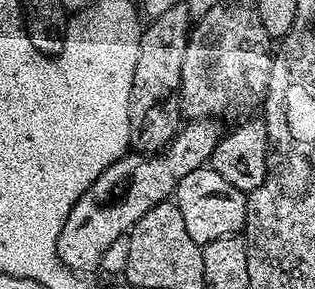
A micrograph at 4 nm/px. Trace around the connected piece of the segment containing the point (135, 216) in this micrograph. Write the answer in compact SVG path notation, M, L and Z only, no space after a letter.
M195 117L187 122L190 123L179 129L174 141L165 150L155 155L127 152L103 171L80 196L80 200L76 200L56 240L58 259L64 266L75 272L97 271L113 241L122 235L129 235L130 229L153 206L167 201L188 172L196 172L209 163L220 137L220 129L214 123L217 121L213 117Z

